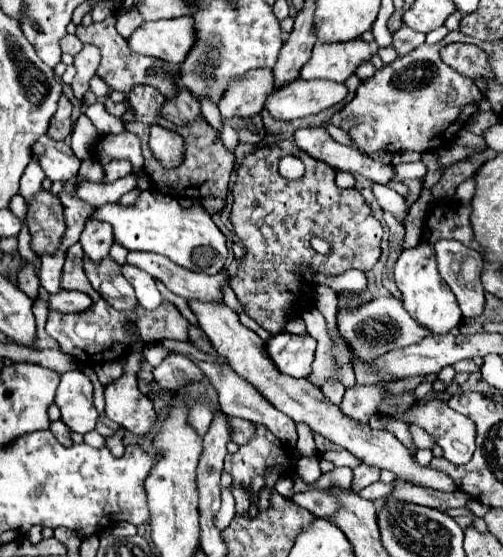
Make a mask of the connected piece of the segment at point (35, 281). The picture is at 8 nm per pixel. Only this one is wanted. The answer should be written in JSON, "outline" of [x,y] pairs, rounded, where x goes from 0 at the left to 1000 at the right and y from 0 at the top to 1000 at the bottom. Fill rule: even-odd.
{"outline":[[[58,474],[58,488],[50,488],[50,496],[42,496],[38,503],[38,521],[46,521],[62,539],[74,539],[78,531],[78,499],[70,492],[70,481],[66,474]]]}

